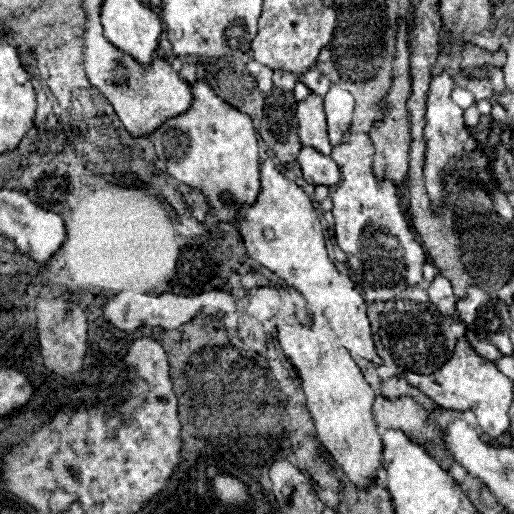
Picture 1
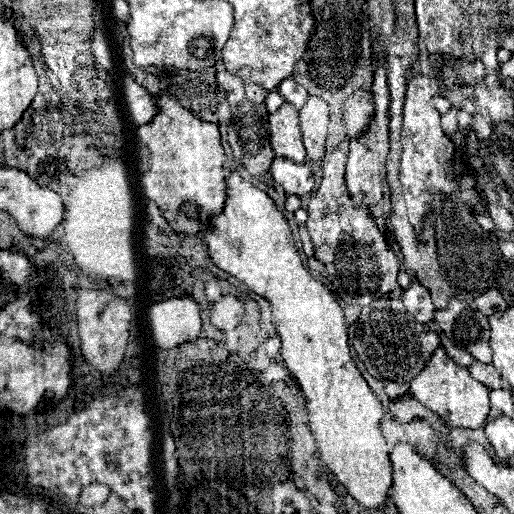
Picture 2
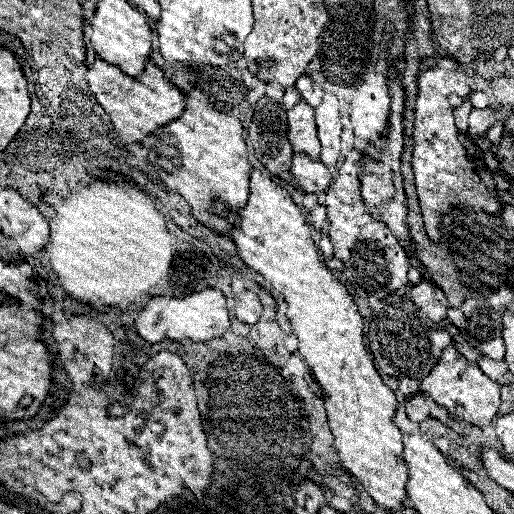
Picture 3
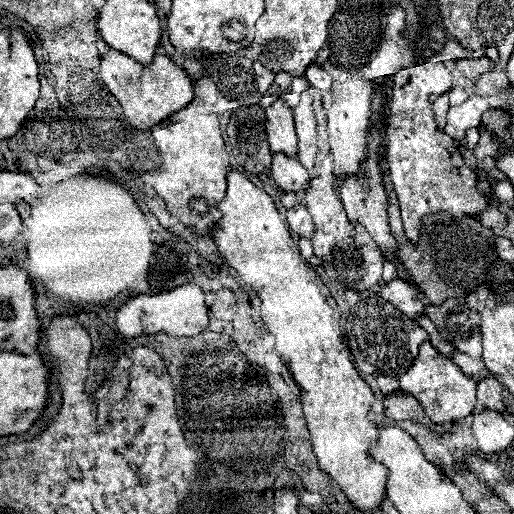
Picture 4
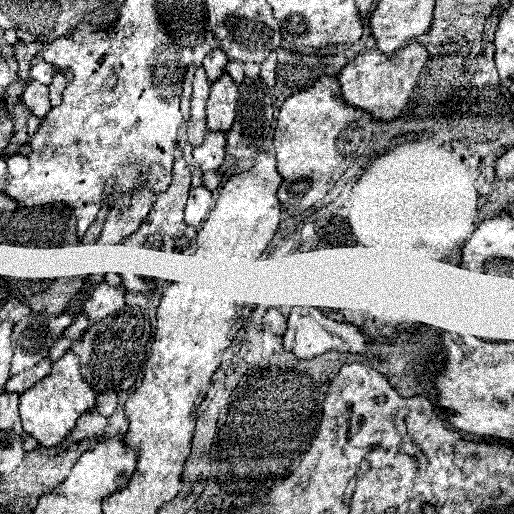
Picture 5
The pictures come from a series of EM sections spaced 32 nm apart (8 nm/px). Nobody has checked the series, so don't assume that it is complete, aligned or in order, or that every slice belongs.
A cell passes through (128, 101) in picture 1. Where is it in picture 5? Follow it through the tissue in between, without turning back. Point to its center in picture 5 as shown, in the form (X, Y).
(383, 84)

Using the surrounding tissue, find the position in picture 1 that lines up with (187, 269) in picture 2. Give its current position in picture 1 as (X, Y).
(225, 259)

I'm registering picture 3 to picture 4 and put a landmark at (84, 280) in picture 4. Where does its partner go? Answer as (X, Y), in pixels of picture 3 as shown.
(107, 284)

